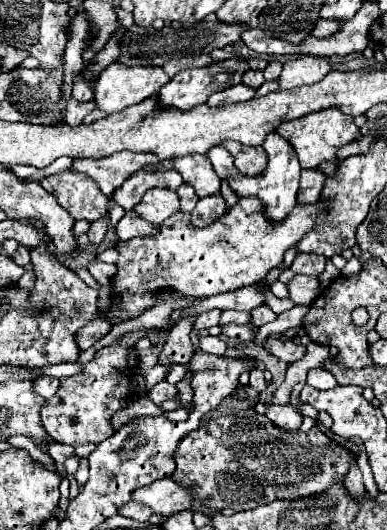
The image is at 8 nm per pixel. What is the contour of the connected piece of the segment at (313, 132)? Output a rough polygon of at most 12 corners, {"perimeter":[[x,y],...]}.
{"perimeter":[[325,109],[285,121],[277,133],[303,169],[333,161],[359,139],[353,117]]}

